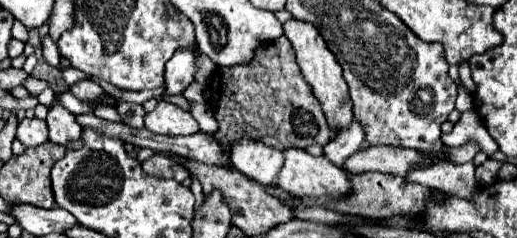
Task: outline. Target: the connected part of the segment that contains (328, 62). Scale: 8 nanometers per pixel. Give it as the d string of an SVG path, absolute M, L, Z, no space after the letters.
M292 19L288 23L282 25L284 27L284 35L290 39L294 51L296 51L296 63L300 65L302 77L306 83L310 83L312 93L318 97L324 115L328 119L328 125L340 133L344 129L348 129L354 121L354 113L352 113L352 101L348 95L348 85L342 77L342 67L338 65L336 57L332 55L332 51L326 47L324 39L318 35L318 31L314 31L314 27L310 27L310 23L300 21L300 19Z

